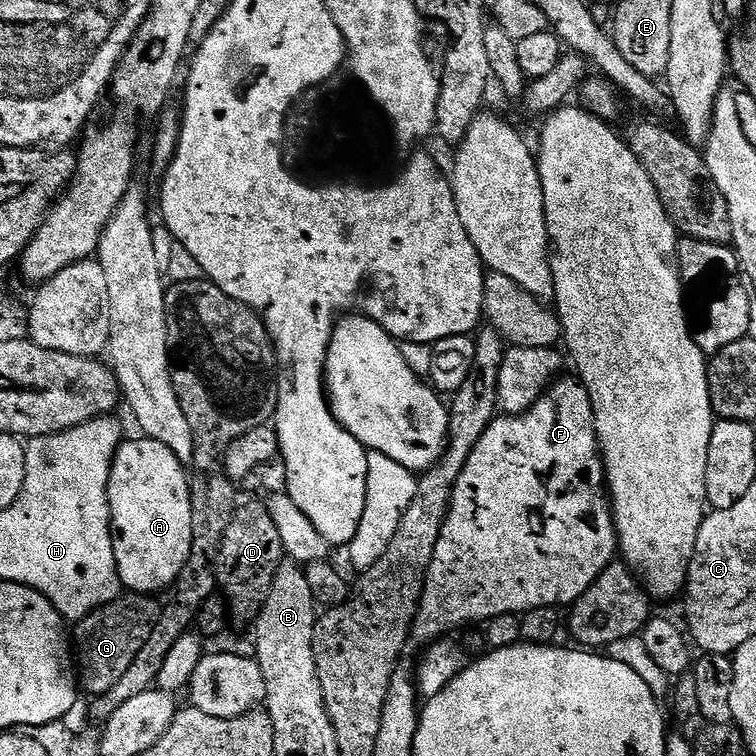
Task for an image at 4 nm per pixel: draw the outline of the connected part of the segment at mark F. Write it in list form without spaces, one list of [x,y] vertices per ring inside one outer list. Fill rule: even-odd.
[[[560,378],[549,387],[544,395],[539,396],[525,412],[516,416],[497,415],[492,425],[478,438],[478,446],[470,454],[464,472],[452,491],[452,505],[448,507],[448,518],[442,526],[438,546],[434,546],[434,558],[430,562],[428,577],[424,583],[424,593],[420,599],[420,608],[416,611],[416,623],[412,625],[412,636],[425,642],[437,641],[447,637],[455,628],[476,626],[481,622],[494,619],[498,614],[523,614],[535,608],[559,609],[560,604],[571,606],[613,563],[618,552],[616,521],[612,519],[610,493],[606,487],[604,462],[600,455],[600,441],[596,439],[596,419],[590,402],[590,394],[579,379]]]

